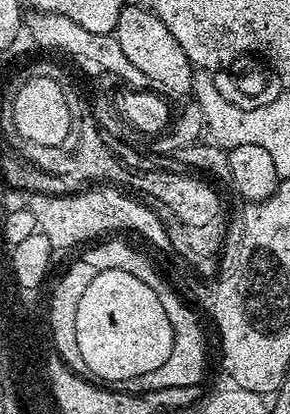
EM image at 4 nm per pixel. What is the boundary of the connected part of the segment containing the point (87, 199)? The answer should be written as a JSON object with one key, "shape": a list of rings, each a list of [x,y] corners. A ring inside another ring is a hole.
{"shape":[[[83,188],[74,194],[46,194],[43,198],[24,198],[24,201],[31,206],[33,220],[37,220],[38,233],[49,236],[52,251],[71,250],[79,245],[82,247],[100,236],[123,232],[119,230],[136,230],[137,233],[144,234],[157,249],[165,252],[171,250],[169,236],[162,220],[149,208],[143,207],[134,197],[126,198],[121,192],[123,190],[119,188],[91,189]]]}

